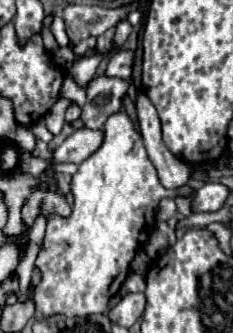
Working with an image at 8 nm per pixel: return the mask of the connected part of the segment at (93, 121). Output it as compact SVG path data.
M99 76L87 86L87 104L81 112L81 120L87 128L103 128L105 120L123 108L129 80Z

